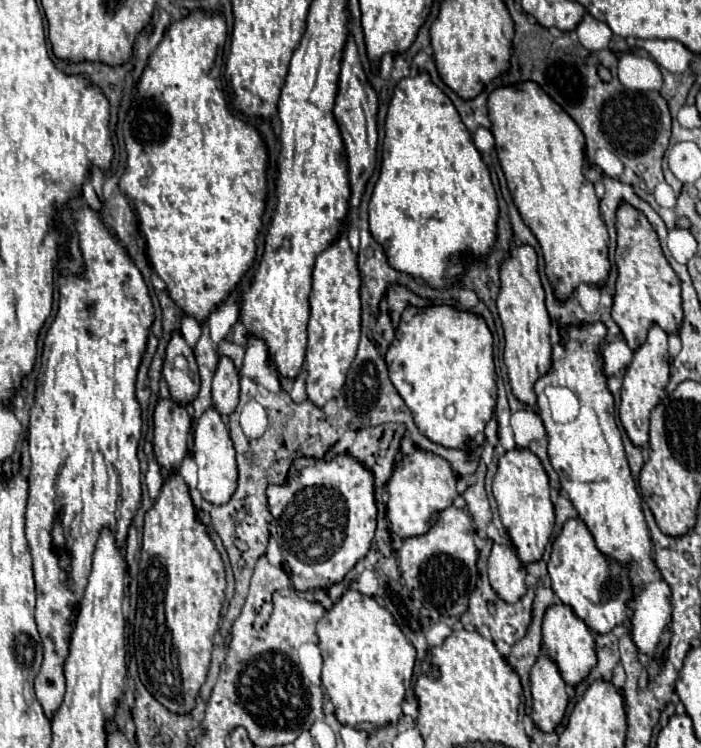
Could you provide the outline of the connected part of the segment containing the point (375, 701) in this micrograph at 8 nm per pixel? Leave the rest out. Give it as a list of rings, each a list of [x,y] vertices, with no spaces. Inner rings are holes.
[[[347,590],[319,620],[317,636],[323,656],[321,682],[327,696],[335,704],[337,720],[341,724],[367,732],[373,732],[375,728],[383,728],[387,724],[397,724],[399,716],[403,714],[401,704],[405,698],[405,684],[409,684],[413,676],[415,646],[405,638],[391,612],[381,608],[373,596],[365,596],[359,590]]]

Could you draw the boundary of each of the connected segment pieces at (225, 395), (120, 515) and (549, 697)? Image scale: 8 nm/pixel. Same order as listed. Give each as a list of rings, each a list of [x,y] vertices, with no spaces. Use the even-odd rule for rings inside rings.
[[[223,356],[213,376],[213,406],[229,416],[239,402],[239,372],[229,356]]]
[[[85,206],[83,210],[75,212],[75,220],[87,272],[81,278],[59,278],[59,312],[45,336],[41,356],[43,362],[29,422],[29,452],[33,466],[29,472],[25,532],[33,556],[33,574],[37,586],[35,620],[43,642],[43,664],[35,678],[35,694],[49,720],[63,704],[65,658],[59,654],[59,648],[69,648],[77,608],[91,572],[95,542],[99,540],[101,530],[107,528],[115,536],[117,548],[123,550],[131,520],[141,506],[141,472],[137,458],[137,446],[141,438],[141,408],[135,398],[135,376],[141,354],[145,350],[149,328],[153,324],[153,304],[143,276],[119,246],[119,242],[105,230],[101,216]],[[57,520],[63,524],[65,550],[71,558],[69,570],[59,564],[61,554],[57,554],[51,538]]]
[[[541,654],[531,670],[531,694],[533,722],[545,732],[551,732],[563,720],[569,696],[557,664],[547,654]]]

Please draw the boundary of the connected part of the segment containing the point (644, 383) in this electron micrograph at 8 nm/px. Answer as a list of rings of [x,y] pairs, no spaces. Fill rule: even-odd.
[[[653,324],[649,328],[647,340],[633,352],[633,360],[625,372],[623,390],[621,390],[621,408],[619,418],[623,428],[627,430],[631,442],[635,446],[645,446],[649,440],[649,412],[659,404],[661,396],[665,394],[665,386],[669,382],[669,350],[667,350],[667,332]]]

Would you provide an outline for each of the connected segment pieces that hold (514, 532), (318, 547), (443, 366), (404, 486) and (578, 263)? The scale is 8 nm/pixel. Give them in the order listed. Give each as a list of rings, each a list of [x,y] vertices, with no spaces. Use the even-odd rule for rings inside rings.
[[[515,448],[499,458],[497,474],[493,478],[493,496],[499,506],[501,522],[513,540],[517,556],[525,564],[539,560],[545,550],[545,544],[549,542],[555,522],[555,510],[549,492],[549,476],[541,460],[529,448]]]
[[[337,454],[331,460],[317,458],[311,462],[307,456],[301,456],[291,464],[283,484],[269,484],[267,504],[279,528],[281,552],[287,562],[287,568],[291,570],[291,582],[299,592],[307,592],[313,588],[327,588],[331,584],[341,582],[345,574],[357,564],[357,560],[365,558],[377,528],[373,482],[375,482],[373,472],[363,462],[359,462],[349,454]]]
[[[407,306],[399,326],[395,330],[395,338],[389,344],[385,354],[391,382],[397,392],[413,412],[417,428],[433,442],[447,448],[465,448],[467,442],[483,432],[485,422],[493,418],[497,386],[495,386],[495,366],[493,366],[493,336],[487,328],[483,316],[457,310],[453,306]],[[445,406],[453,406],[455,412],[445,410]]]
[[[415,450],[413,454],[403,456],[393,470],[393,476],[387,482],[389,502],[387,502],[387,520],[391,524],[391,532],[401,538],[419,536],[427,532],[433,524],[433,516],[443,508],[449,508],[457,498],[457,474],[441,456],[425,450]]]
[[[521,82],[517,86],[509,84],[509,86],[501,86],[501,88],[495,88],[491,94],[489,94],[489,120],[491,120],[491,132],[495,136],[495,150],[497,150],[497,158],[499,158],[499,164],[505,172],[505,178],[507,178],[507,184],[509,184],[509,190],[513,194],[513,200],[525,220],[525,224],[533,230],[533,234],[537,236],[541,248],[543,248],[543,258],[545,258],[545,272],[547,272],[547,278],[557,294],[557,298],[567,298],[571,296],[571,292],[577,288],[577,284],[581,282],[589,282],[589,284],[595,284],[595,286],[603,286],[605,280],[607,280],[607,274],[609,274],[609,260],[607,260],[607,228],[603,224],[603,218],[599,214],[599,198],[595,196],[595,188],[593,188],[593,182],[587,178],[587,158],[585,158],[585,138],[583,138],[583,132],[581,128],[577,126],[577,122],[547,94],[543,92],[543,88],[535,82]]]

